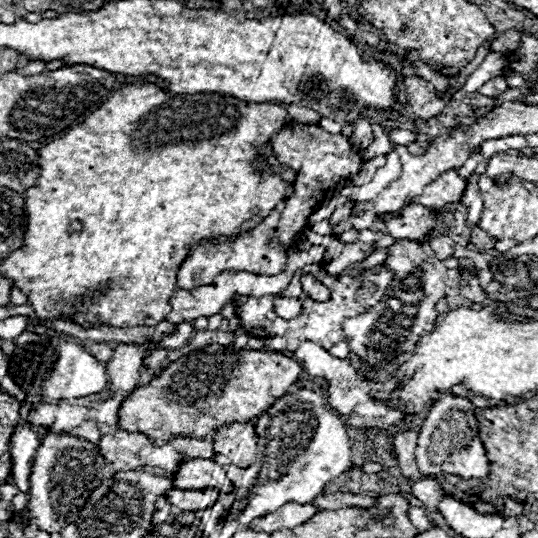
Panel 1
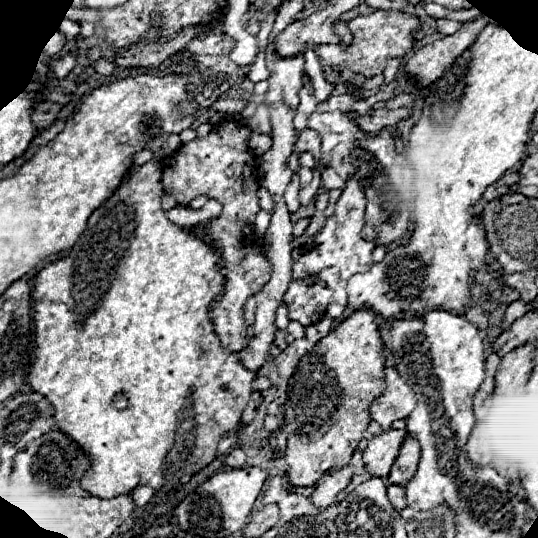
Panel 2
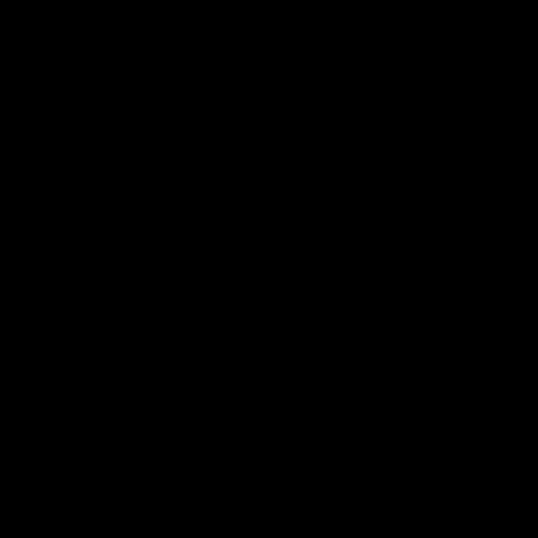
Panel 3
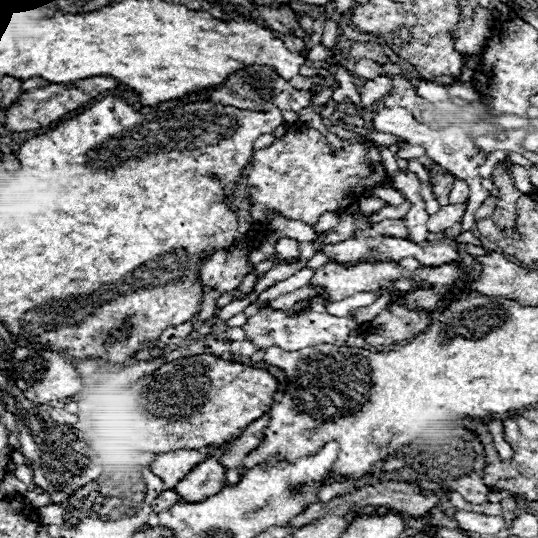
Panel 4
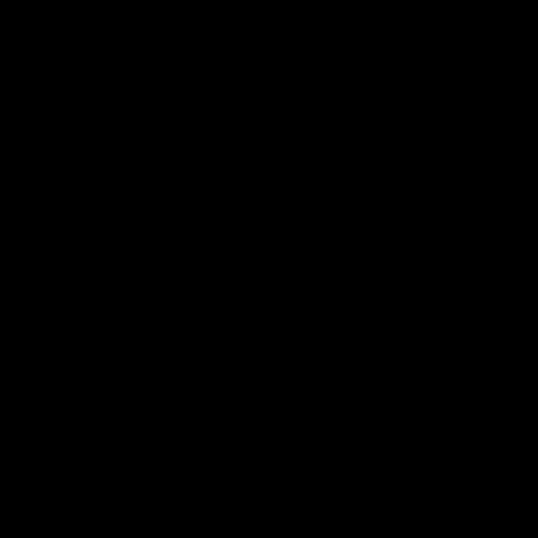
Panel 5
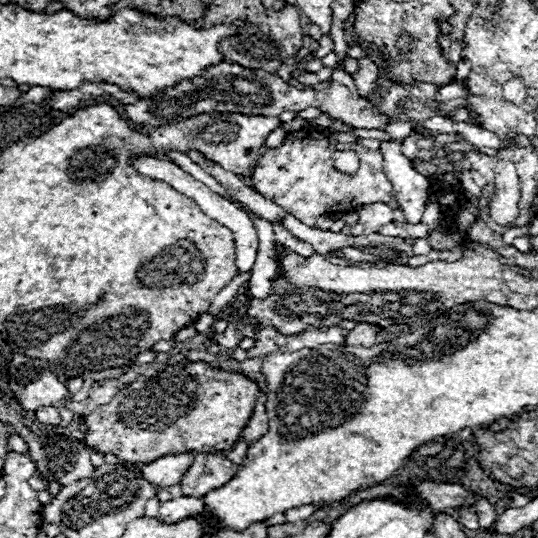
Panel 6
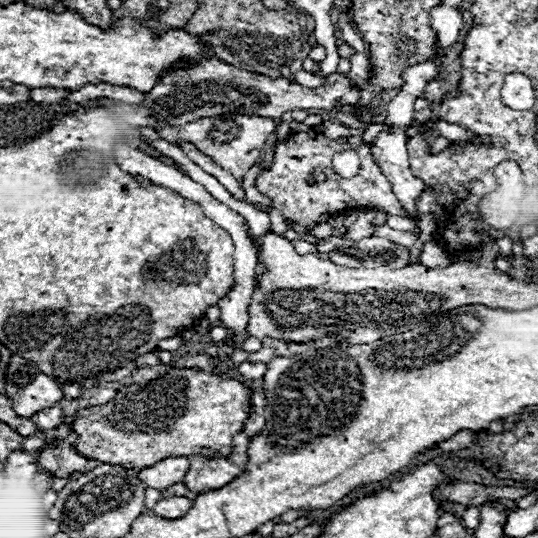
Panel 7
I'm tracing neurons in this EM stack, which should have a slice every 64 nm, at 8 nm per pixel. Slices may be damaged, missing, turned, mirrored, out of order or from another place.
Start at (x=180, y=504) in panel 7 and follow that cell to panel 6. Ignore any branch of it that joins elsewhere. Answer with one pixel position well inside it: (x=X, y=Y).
(x=177, y=510)

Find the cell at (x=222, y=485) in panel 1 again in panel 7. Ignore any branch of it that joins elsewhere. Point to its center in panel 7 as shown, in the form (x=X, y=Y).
(x=172, y=470)

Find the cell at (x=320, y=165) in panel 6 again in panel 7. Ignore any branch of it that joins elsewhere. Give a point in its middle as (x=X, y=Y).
(x=288, y=183)

